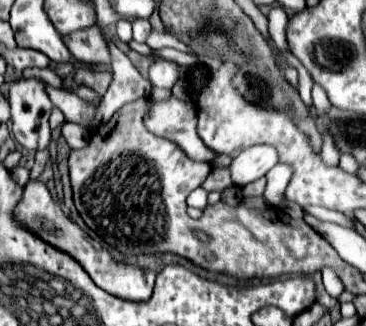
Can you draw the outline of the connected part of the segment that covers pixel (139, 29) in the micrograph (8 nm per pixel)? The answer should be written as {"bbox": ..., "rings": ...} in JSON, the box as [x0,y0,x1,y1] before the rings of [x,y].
{"bbox":[133,19,151,43],"rings":[[[135,19],[135,21],[133,21],[133,39],[135,39],[135,41],[145,43],[149,31],[151,31],[151,25],[149,25],[147,19]]]}

